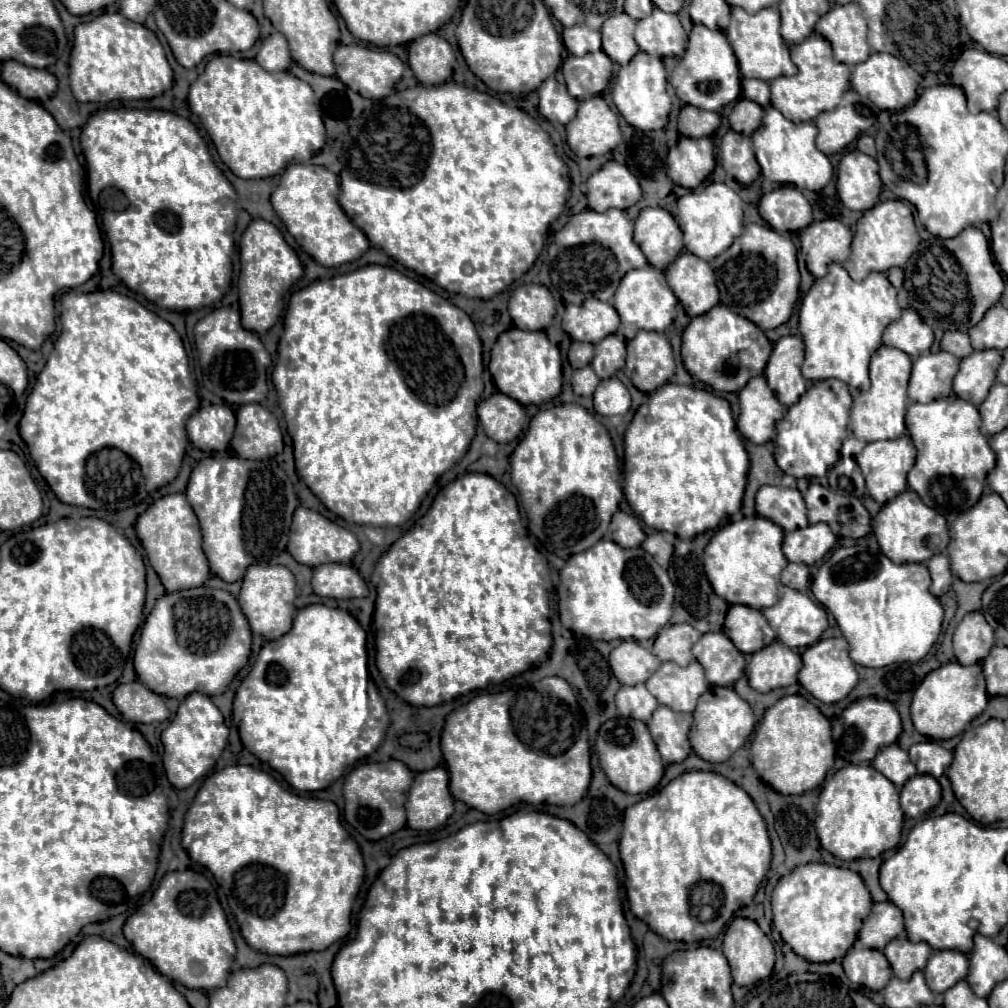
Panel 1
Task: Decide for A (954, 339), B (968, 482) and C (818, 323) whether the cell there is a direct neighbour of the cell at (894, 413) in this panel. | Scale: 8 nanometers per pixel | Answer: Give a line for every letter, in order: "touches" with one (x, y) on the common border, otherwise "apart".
A: apart
B: touches (904, 418)
C: touches (868, 371)

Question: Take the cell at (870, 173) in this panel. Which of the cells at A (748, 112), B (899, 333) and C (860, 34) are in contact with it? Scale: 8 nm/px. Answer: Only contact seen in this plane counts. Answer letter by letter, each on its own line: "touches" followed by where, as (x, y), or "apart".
A: apart
B: apart
C: apart

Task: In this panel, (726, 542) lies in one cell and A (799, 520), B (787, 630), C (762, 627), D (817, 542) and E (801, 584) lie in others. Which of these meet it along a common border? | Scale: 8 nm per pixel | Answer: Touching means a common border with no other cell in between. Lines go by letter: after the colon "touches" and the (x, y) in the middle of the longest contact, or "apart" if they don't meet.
A: touches (771, 521)
B: touches (771, 605)
C: touches (746, 605)
D: touches (782, 548)
E: touches (780, 573)

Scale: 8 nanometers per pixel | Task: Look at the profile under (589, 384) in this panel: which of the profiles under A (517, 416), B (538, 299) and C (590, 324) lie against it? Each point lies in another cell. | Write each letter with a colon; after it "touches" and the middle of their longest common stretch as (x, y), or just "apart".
A: apart
B: apart
C: apart

